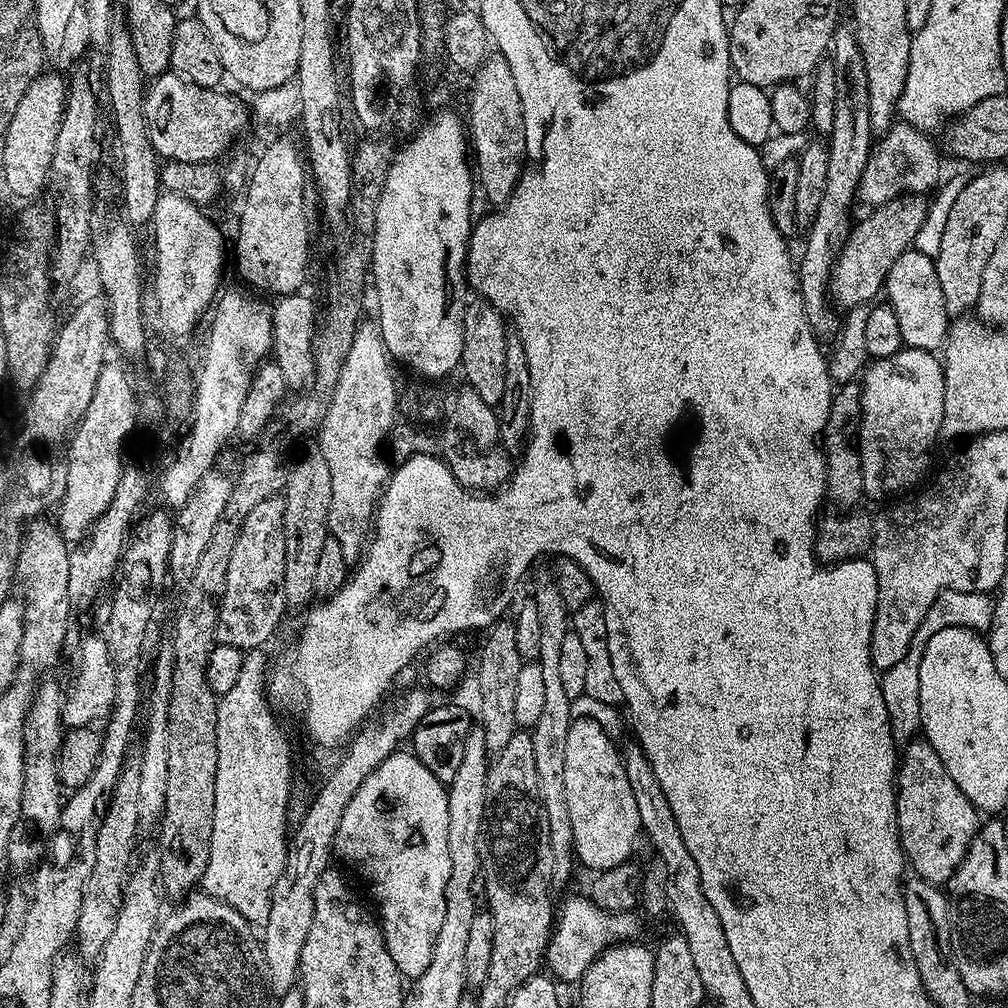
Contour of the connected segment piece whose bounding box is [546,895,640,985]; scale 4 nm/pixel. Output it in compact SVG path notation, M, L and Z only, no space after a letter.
M587 895L572 896L564 905L559 905L554 916L552 925L552 935L548 937L548 950L546 953L546 968L557 981L575 985L583 980L584 971L597 960L598 957L611 948L613 944L626 944L637 939L640 932L640 920L636 917L635 911L611 912L605 908L600 908L593 904Z

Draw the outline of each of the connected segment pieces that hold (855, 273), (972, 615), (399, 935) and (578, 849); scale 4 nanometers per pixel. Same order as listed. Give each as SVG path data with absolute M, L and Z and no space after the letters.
M909 194L875 205L869 212L872 212L869 216L864 216L861 220L859 217L853 223L848 240L836 253L830 296L839 307L840 304L844 308L856 308L864 303L867 305L879 297L876 295L881 295L890 266L894 266L896 259L915 245L912 243L924 228L924 219L930 213L930 204L923 195Z
M949 590L949 592L940 592L936 601L930 606L930 610L926 610L926 618L922 618L922 626L914 634L912 639L912 647L908 649L906 658L902 658L902 662L897 662L894 666L883 671L880 681L880 689L882 690L882 702L886 702L886 714L890 722L890 730L892 736L897 742L907 742L921 731L920 726L920 691L918 690L918 670L920 669L921 650L926 646L926 642L930 638L934 638L934 634L938 634L938 630L946 630L947 628L970 628L975 629L976 625L976 608L985 608L985 610L993 607L993 597L987 592L959 592L958 590Z
M397 750L390 758L386 758L373 772L358 786L358 794L350 798L350 806L346 806L346 814L342 814L342 822L338 822L338 834L334 845L337 857L341 856L362 879L368 883L368 892L376 899L378 909L378 923L384 929L384 941L390 950L390 958L394 958L394 966L398 966L401 976L409 981L416 980L430 966L430 958L434 954L434 942L438 938L438 929L442 927L442 918L446 915L446 878L450 878L450 846L446 842L446 826L448 825L448 793L445 785L441 784L426 766L408 750Z
M588 716L581 720L580 717L573 719L566 734L566 806L570 810L574 856L579 863L581 860L586 867L593 868L593 873L599 874L633 859L636 839L641 839L642 833L638 806L634 803L634 794L626 778L624 758L618 744L616 748L615 742L608 737L607 730Z

